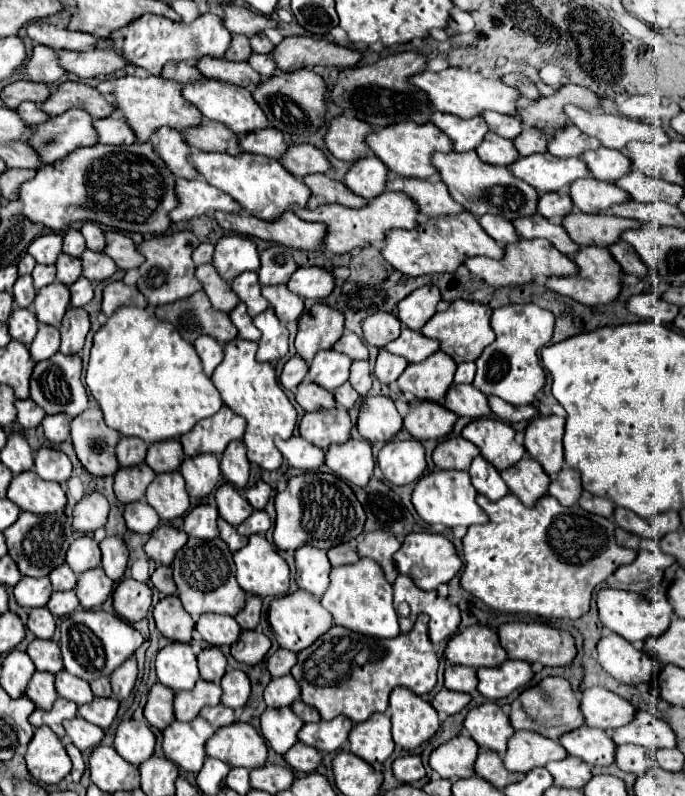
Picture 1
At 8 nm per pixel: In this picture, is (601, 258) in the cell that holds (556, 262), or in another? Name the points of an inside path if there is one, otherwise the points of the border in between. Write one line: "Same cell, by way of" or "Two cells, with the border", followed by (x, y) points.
Two cells, with the border (544, 280), (554, 276), (566, 277), (578, 274), (579, 266), (574, 264), (571, 257)

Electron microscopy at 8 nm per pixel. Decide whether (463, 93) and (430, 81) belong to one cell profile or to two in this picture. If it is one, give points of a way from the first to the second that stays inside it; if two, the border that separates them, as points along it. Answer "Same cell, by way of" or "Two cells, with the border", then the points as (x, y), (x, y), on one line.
Same cell, by way of (447, 85)

